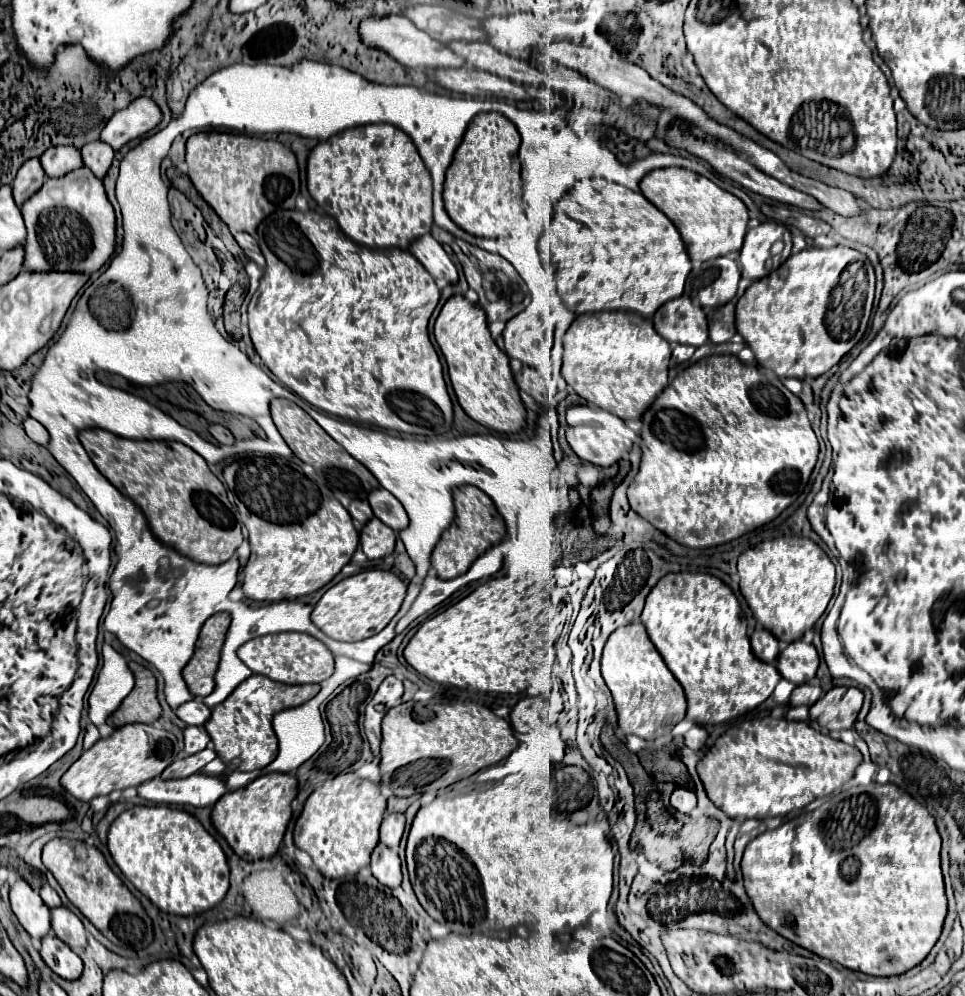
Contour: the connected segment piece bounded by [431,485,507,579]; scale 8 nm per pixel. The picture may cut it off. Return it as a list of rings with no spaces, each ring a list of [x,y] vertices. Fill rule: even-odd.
[[[473,485],[455,487],[453,501],[455,501],[455,521],[451,523],[449,529],[445,529],[431,555],[431,565],[435,567],[437,577],[441,579],[455,579],[463,575],[479,555],[483,555],[489,547],[499,543],[507,535],[503,517],[499,515],[491,497],[479,487]]]

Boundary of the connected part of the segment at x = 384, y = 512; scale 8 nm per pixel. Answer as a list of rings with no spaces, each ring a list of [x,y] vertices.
[[[375,489],[369,493],[369,505],[385,525],[393,527],[397,533],[409,525],[409,517],[405,515],[405,507],[389,493],[387,489]]]

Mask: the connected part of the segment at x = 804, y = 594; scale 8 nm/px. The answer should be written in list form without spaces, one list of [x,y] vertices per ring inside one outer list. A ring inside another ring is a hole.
[[[777,537],[764,540],[747,549],[739,557],[741,595],[745,597],[753,617],[773,633],[779,641],[793,643],[803,637],[807,629],[827,609],[835,587],[835,565],[827,553],[807,537]]]

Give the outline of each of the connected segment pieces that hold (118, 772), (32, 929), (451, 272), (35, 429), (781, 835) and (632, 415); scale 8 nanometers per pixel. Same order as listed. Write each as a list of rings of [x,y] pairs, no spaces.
[[[131,723],[115,729],[107,739],[99,739],[91,749],[67,769],[61,777],[61,785],[77,799],[91,801],[97,795],[109,795],[115,789],[137,787],[143,781],[157,777],[167,765],[175,761],[179,753],[179,743],[173,733],[153,729],[151,725]]]
[[[17,879],[11,887],[9,899],[23,929],[33,937],[33,941],[41,941],[51,931],[51,913],[39,893],[33,891],[25,879]]]
[[[427,233],[425,237],[419,237],[417,241],[411,243],[409,251],[433,275],[439,288],[442,289],[449,284],[457,283],[457,267],[453,265],[453,261],[449,259],[449,255],[441,247],[441,243],[433,239],[433,235]]]
[[[27,417],[27,419],[23,421],[23,429],[25,429],[25,433],[27,433],[35,443],[39,443],[39,445],[47,445],[47,443],[49,443],[49,433],[47,433],[47,429],[45,429],[37,419]]]
[[[873,781],[865,787],[837,789],[817,809],[799,813],[797,817],[785,821],[781,827],[777,827],[773,831],[765,831],[763,835],[755,837],[745,847],[741,869],[743,869],[745,889],[747,889],[747,895],[753,903],[753,907],[757,909],[759,917],[775,933],[783,935],[785,939],[789,939],[789,941],[793,941],[793,943],[825,957],[829,961],[835,961],[835,963],[839,963],[847,969],[861,971],[861,973],[867,973],[867,975],[875,975],[875,977],[891,977],[891,975],[897,975],[897,973],[901,975],[901,971],[905,973],[907,961],[911,961],[911,969],[915,965],[919,965],[929,955],[929,951],[933,949],[937,939],[941,937],[943,921],[945,921],[945,915],[947,915],[947,895],[945,895],[945,885],[943,885],[943,875],[941,875],[941,855],[939,853],[941,853],[941,837],[939,837],[935,819],[929,815],[929,811],[917,799],[913,799],[907,791],[897,787],[895,783],[881,785],[881,783]]]
[[[601,311],[579,315],[567,329],[563,337],[563,347],[565,347],[561,367],[563,379],[575,389],[579,397],[625,421],[641,419],[641,415],[649,409],[649,405],[653,405],[657,395],[669,385],[667,367],[671,359],[671,345],[661,335],[657,335],[657,331],[651,325],[651,319],[641,317],[637,313]]]

